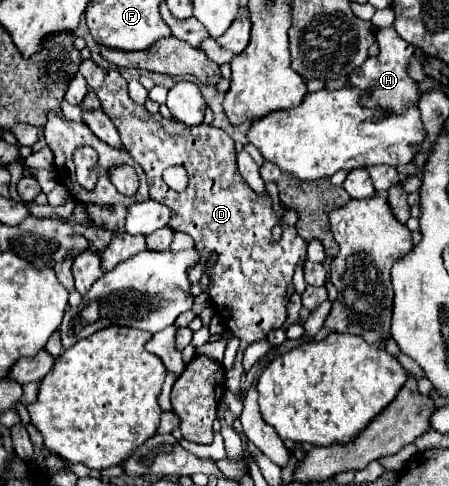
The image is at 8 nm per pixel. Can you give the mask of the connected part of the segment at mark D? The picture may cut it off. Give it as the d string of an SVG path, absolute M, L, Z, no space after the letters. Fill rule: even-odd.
M93 59L81 63L81 75L89 87L97 93L103 111L111 117L121 133L125 151L143 167L149 183L151 199L171 207L173 217L169 227L183 231L195 239L195 249L201 253L201 263L189 271L191 283L201 279L203 271L209 271L213 285L209 295L223 323L241 339L235 367L225 373L227 389L241 397L243 377L243 351L253 341L267 337L271 329L279 329L287 317L287 301L293 293L293 271L303 255L307 255L307 241L295 233L297 213L285 209L283 235L279 241L271 241L271 229L279 223L271 211L271 199L259 197L239 175L235 163L233 139L219 127L193 125L185 127L177 121L167 121L161 115L151 115L137 105L127 93L127 81L113 69L99 67ZM171 165L185 165L189 173L189 185L185 191L167 189L161 173ZM217 251L217 263L207 269L207 257Z

